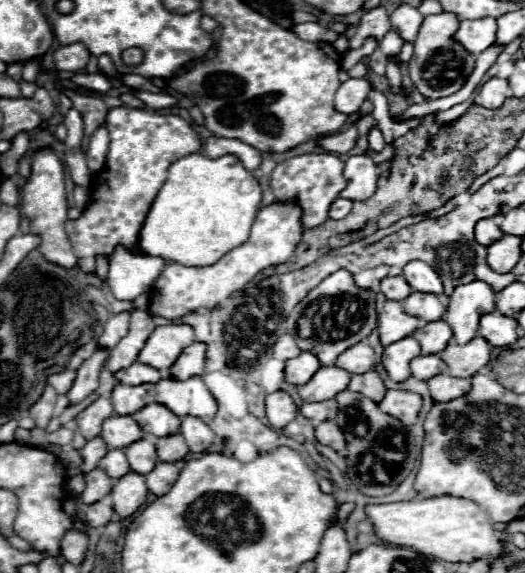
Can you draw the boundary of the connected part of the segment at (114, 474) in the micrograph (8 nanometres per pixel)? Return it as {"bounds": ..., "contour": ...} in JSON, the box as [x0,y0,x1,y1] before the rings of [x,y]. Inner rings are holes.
{"bounds":[98,448,130,480],"contour":[[[110,448],[108,452],[106,452],[106,456],[98,462],[98,468],[102,468],[110,478],[114,478],[114,480],[118,480],[118,478],[122,478],[126,472],[130,472],[130,464],[128,464],[128,460],[126,460],[126,454],[124,454],[124,450],[120,450],[120,448]]]}

